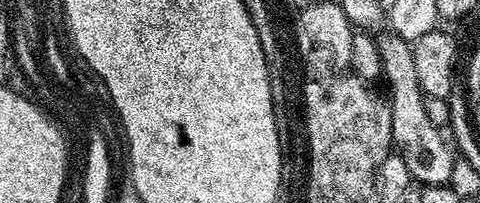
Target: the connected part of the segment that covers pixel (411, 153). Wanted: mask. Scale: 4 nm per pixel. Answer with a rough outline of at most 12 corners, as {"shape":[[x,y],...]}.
{"shape":[[376,39],[392,146],[417,184],[451,182],[455,152],[426,114],[412,43]]}

